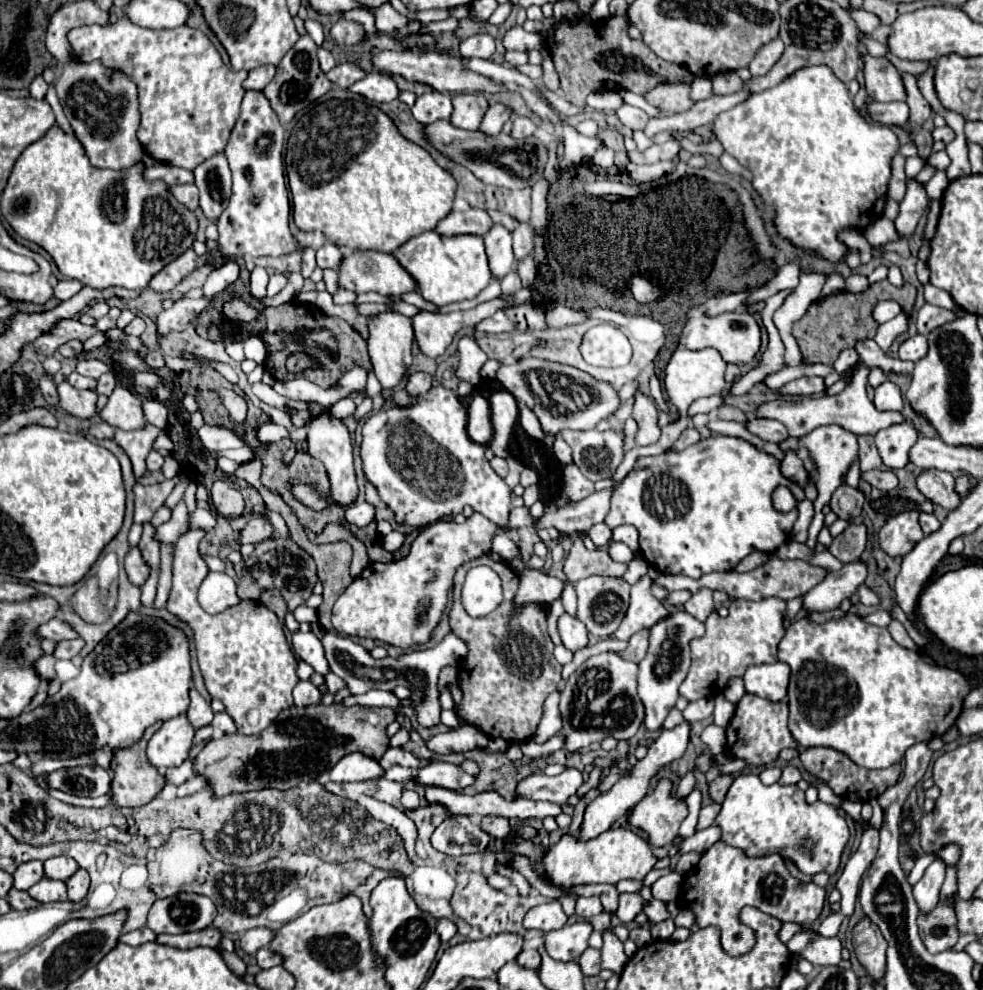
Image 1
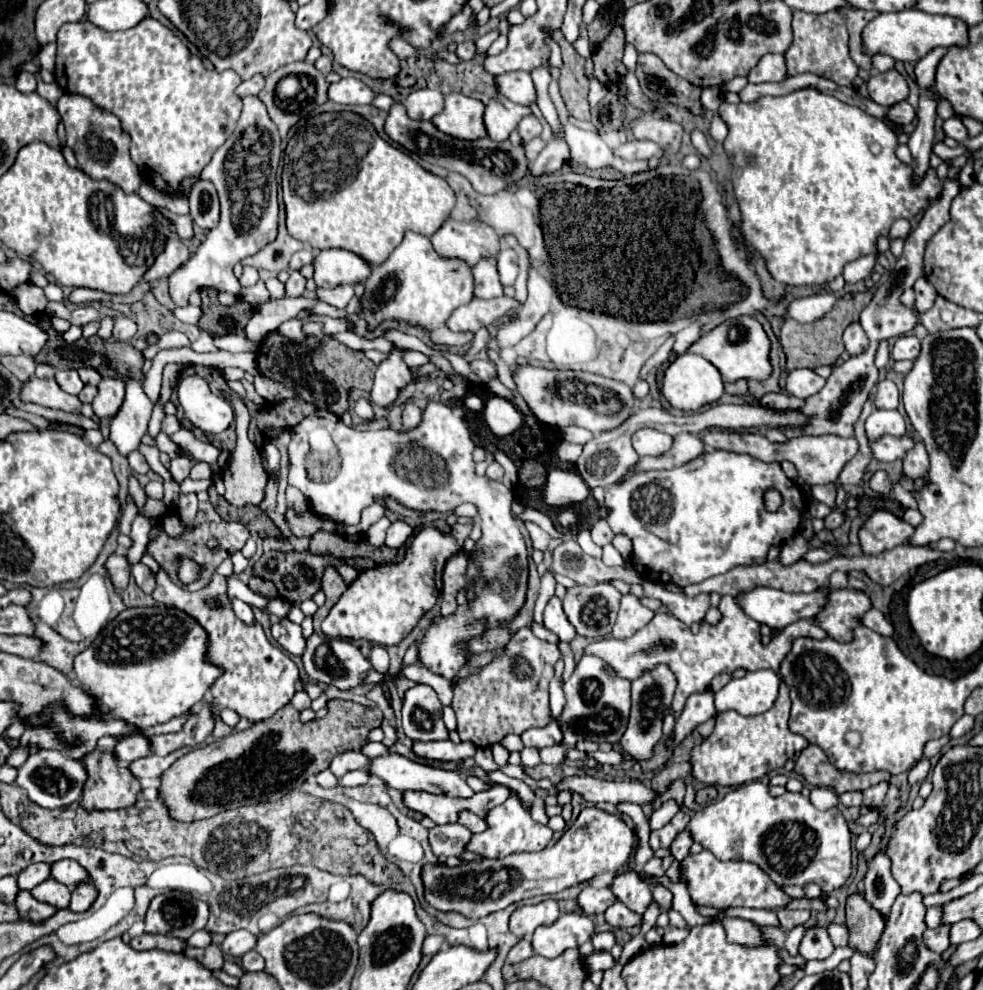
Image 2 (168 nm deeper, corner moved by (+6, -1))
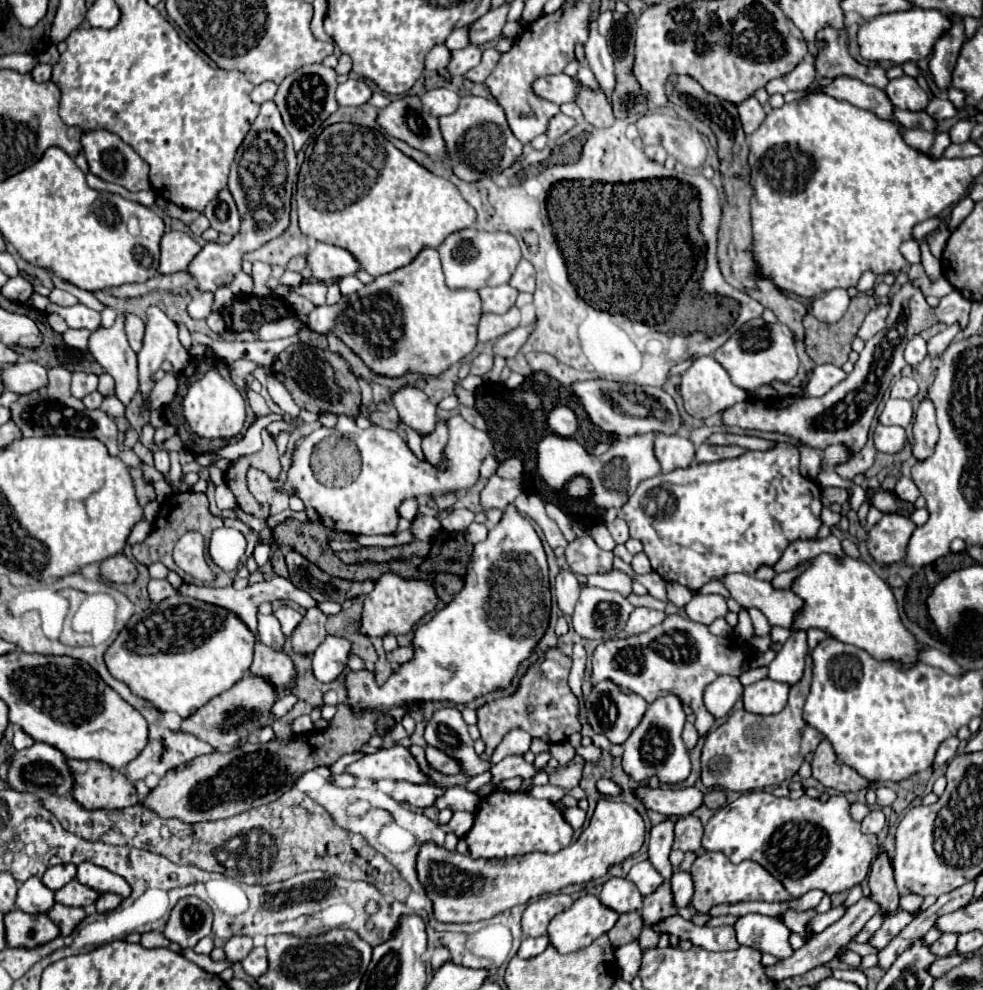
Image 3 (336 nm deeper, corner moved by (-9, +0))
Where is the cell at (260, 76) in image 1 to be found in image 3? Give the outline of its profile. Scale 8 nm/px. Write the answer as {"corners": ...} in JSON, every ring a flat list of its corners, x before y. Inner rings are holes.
{"corners":[[266,81,266,83,260,83,260,85,256,85,254,87,254,91,252,91,252,101,254,103,264,103,264,101,270,101,270,99,274,99,274,95,276,95,276,89,278,89,278,85,276,83,272,83,272,81]]}

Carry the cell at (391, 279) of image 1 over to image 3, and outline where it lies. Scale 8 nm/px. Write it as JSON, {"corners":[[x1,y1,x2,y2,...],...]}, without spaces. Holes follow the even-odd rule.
{"corners":[[318,243,316,249,308,253,308,267,318,281,336,281,358,271,358,263,348,251,328,243]]}

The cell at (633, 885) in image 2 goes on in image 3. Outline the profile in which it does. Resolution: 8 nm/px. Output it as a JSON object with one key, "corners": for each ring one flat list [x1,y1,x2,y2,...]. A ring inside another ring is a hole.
{"corners":[[642,861,642,863,634,865,634,867,630,869,630,873,628,873,628,879,640,889,642,895,652,893,652,891,658,889,660,883,664,881,662,875,652,867,650,861]]}

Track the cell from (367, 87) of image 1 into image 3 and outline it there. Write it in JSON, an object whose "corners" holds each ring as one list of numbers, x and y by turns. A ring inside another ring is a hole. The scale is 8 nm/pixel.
{"corners":[[348,79,346,83,338,85,338,89,336,89,336,101,338,101,338,105,358,107,358,105,368,103,370,95,372,95,372,91,360,79]]}

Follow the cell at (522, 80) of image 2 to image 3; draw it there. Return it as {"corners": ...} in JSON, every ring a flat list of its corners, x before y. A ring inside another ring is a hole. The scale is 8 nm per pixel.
{"corners":[[550,75,550,77,542,77,534,83,534,91,544,97,550,99,558,105,562,103,572,103,578,97,578,89,580,83,574,77,568,75]]}

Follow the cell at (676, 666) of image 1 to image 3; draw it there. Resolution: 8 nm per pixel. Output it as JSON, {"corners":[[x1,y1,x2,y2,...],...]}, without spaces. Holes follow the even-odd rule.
{"corners":[[668,695,668,697,656,699,648,707,640,725,632,731,632,735,622,745,624,747,624,755,622,755,624,773,636,783,646,783,654,775,664,785,678,785,686,781,692,767,690,767,688,749,684,747,684,741,682,741,684,721,686,721,686,715,682,711,682,703,678,701,678,697]]}

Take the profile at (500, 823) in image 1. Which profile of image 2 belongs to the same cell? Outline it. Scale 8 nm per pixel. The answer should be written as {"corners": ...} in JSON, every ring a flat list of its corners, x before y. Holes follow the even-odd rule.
{"corners":[[461,812,459,814,459,822,465,824,471,832,485,832,485,828,489,828,489,824,485,824,485,818,479,818,475,816,473,812]]}

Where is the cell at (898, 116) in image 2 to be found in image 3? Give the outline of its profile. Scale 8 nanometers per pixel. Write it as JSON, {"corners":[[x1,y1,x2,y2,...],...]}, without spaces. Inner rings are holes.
{"corners":[[932,99,926,107,926,113,932,115,934,119,950,119,958,115,958,109,952,105,950,99]]}

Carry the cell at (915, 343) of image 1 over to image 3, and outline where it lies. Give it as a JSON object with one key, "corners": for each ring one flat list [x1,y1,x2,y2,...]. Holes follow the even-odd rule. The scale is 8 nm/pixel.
{"corners":[[916,335,916,337,906,345,904,359,906,359,906,363,910,363,910,365,918,365,924,357,926,357,926,339,924,339,922,335]]}

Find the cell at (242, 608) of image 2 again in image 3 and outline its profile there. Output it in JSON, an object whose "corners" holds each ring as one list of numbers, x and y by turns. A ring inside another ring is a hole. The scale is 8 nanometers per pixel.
{"corners":[[258,615,258,633,260,633,260,641,266,647,272,647,276,651,284,649,284,633,280,629,280,623,274,615]]}

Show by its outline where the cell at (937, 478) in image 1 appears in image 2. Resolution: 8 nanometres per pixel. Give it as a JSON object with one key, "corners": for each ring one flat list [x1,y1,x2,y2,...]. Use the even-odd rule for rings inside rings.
{"corners":[[917,442,917,446,909,450,907,456,903,458,903,472,911,480,925,480,929,472,929,456,921,442]]}

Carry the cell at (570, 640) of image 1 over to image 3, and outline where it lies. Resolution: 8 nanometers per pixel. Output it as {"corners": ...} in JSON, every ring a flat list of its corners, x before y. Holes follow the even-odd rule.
{"corners":[[560,571,556,577,556,599,558,607,570,615,580,595,580,583,572,571]]}

